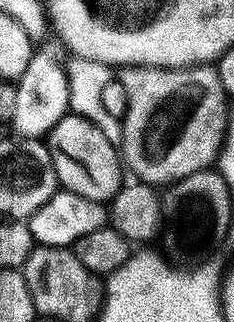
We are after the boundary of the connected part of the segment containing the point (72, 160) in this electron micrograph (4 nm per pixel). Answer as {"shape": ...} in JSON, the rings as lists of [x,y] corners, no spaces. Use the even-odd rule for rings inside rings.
{"shape":[[[65,115],[49,134],[51,154],[49,160],[55,166],[55,176],[60,186],[68,193],[76,193],[85,199],[110,203],[124,188],[125,165],[121,160],[117,145],[106,138],[98,124],[86,121],[83,117]]]}

